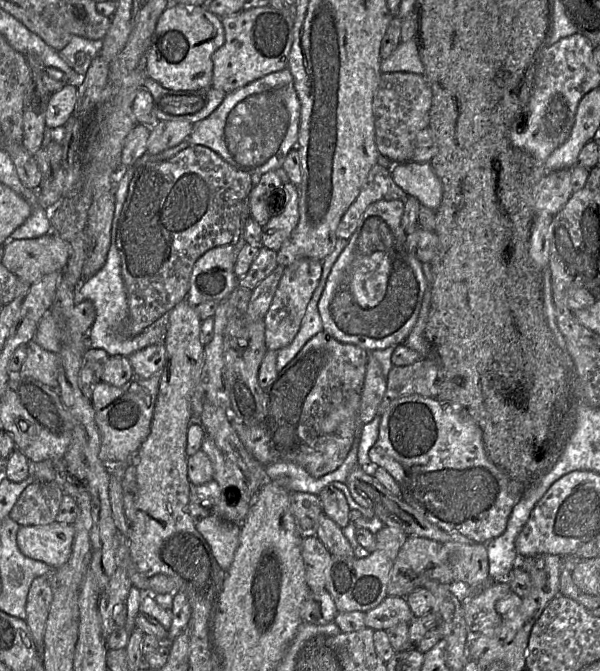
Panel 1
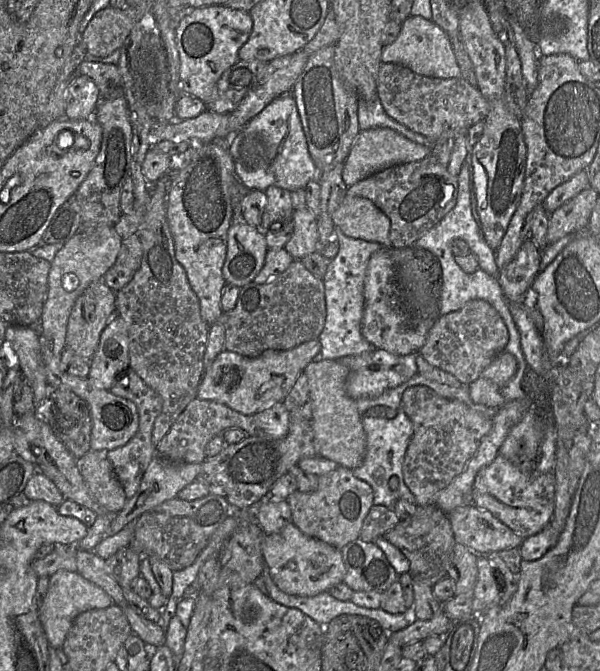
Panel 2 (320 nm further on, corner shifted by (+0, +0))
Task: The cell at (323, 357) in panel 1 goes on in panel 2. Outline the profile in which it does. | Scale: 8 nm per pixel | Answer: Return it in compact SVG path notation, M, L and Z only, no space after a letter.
M305 372L297 377L293 387L281 403L289 413L289 429L283 438L249 435L236 444L226 445L219 454L202 463L202 470L197 479L206 485L210 494L224 497L237 510L255 510L259 503L267 498L272 485L282 475L290 472L292 466L297 465L304 458L318 455L313 443L311 400Z

